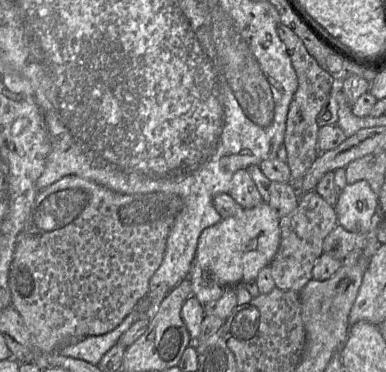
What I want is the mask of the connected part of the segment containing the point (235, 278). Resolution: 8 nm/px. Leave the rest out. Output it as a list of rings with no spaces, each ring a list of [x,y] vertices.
[[[261,202],[254,208],[243,209],[236,216],[222,218],[202,231],[189,275],[192,295],[202,306],[220,298],[228,288],[255,281],[259,271],[269,265],[278,250],[279,219],[268,203]]]

